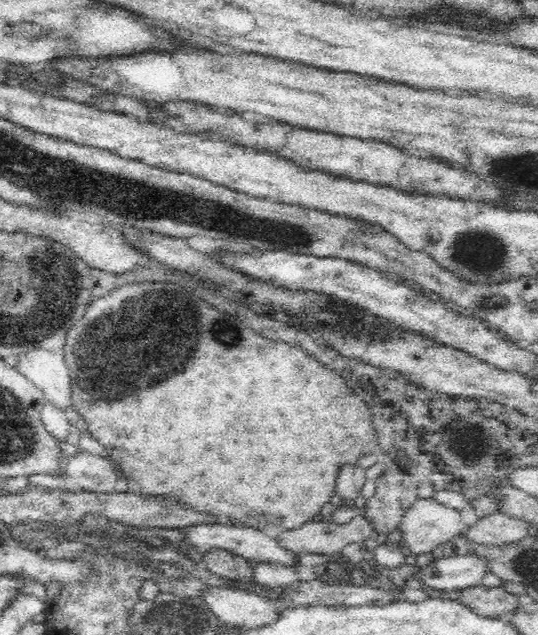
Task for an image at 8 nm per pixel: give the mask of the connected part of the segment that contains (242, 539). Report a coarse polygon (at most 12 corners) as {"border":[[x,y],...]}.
{"border":[[235,523],[180,530],[187,551],[223,548],[252,563],[298,570],[299,553],[261,529]]}

